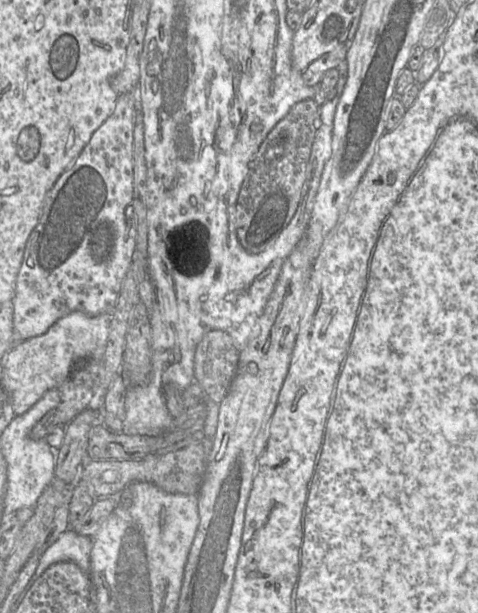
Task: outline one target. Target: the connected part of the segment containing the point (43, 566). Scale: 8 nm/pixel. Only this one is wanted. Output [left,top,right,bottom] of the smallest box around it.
[24,528,92,591]

